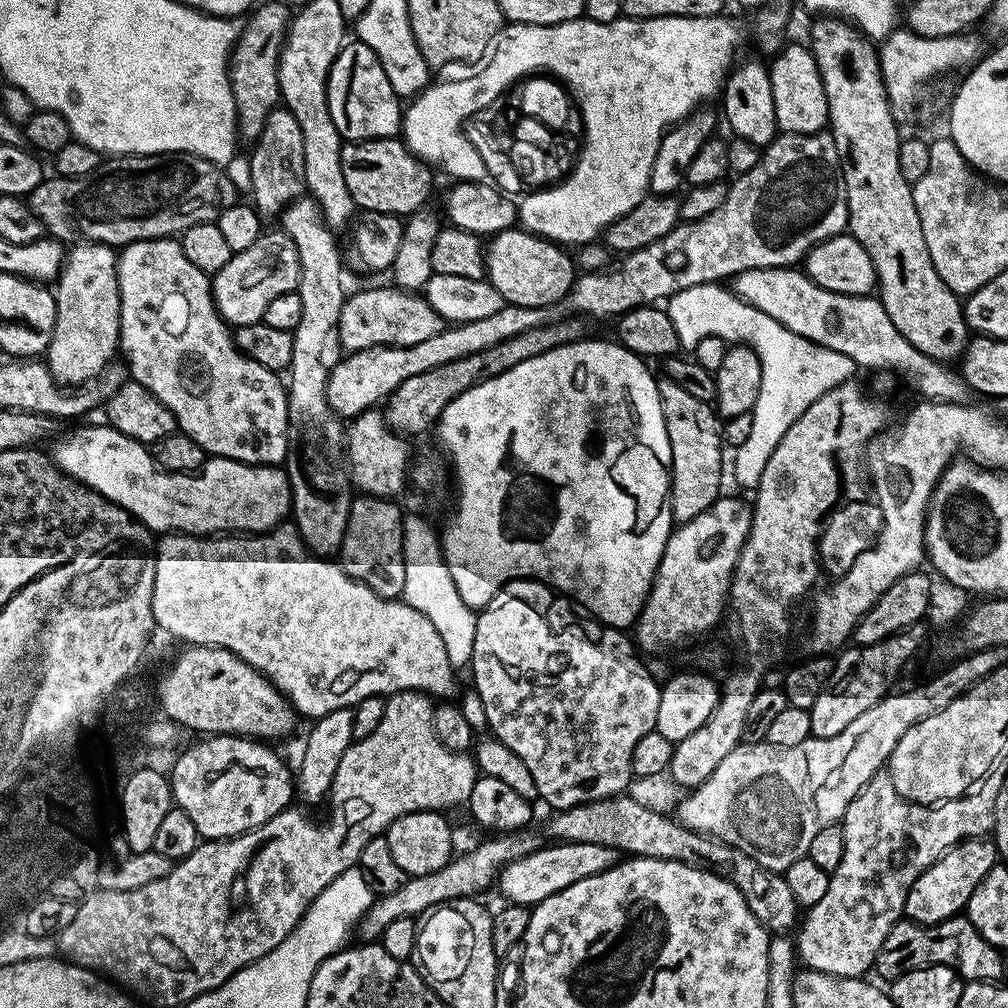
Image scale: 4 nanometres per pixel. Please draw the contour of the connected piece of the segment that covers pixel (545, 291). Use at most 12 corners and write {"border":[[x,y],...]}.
{"border":[[516,226],[487,241],[505,304],[548,308],[578,275],[561,245]]}

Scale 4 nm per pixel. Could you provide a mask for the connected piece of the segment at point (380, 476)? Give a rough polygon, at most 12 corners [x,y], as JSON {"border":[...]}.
{"border":[[369,410],[346,428],[346,471],[357,493],[399,497],[408,444]]}

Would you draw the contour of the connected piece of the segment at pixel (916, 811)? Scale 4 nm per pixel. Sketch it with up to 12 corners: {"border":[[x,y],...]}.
{"border":[[887,770],[844,811],[846,850],[794,952],[873,971],[910,886],[995,829],[993,770],[911,804]]}

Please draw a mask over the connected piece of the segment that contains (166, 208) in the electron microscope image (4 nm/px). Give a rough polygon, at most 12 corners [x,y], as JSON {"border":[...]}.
{"border":[[118,156],[26,199],[53,240],[123,246],[238,200],[201,156]]}

